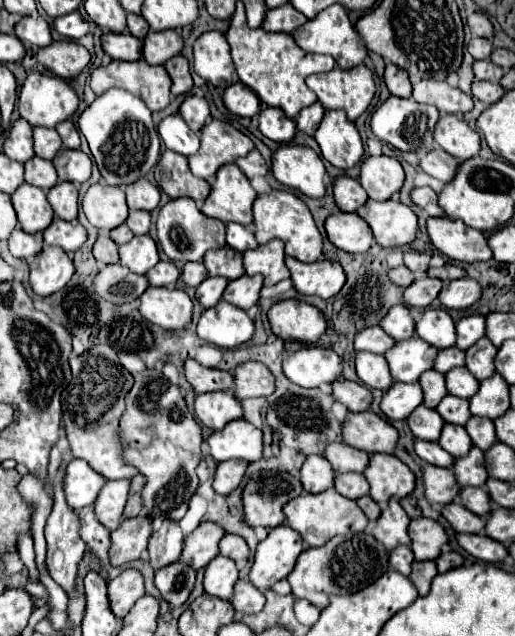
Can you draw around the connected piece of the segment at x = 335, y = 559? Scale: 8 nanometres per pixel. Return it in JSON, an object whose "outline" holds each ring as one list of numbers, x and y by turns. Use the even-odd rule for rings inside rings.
{"outline":[[346,533,332,537,326,545,300,553,294,571,288,575,292,593,298,599,308,599,318,609,328,605,328,595,348,595,372,585,388,571,388,551,368,533]]}

